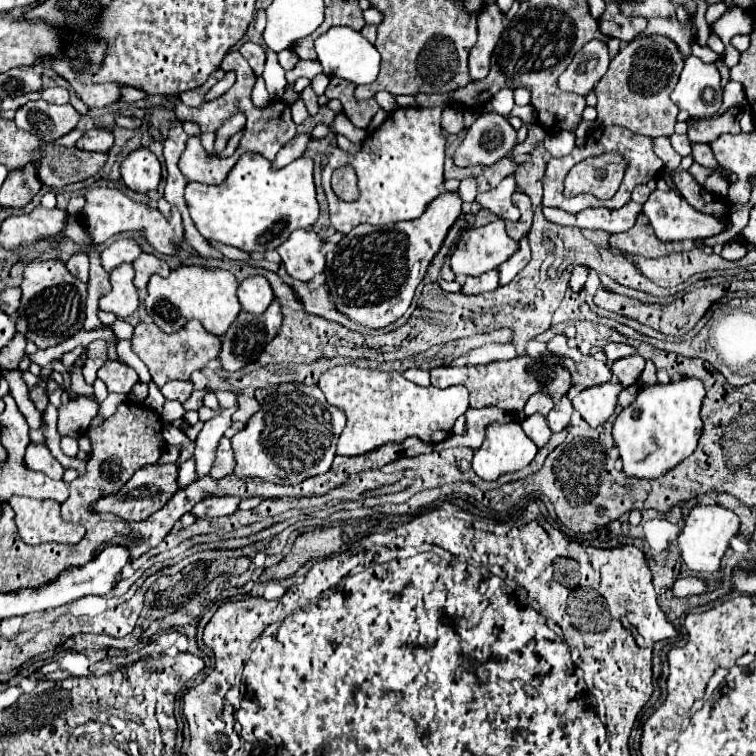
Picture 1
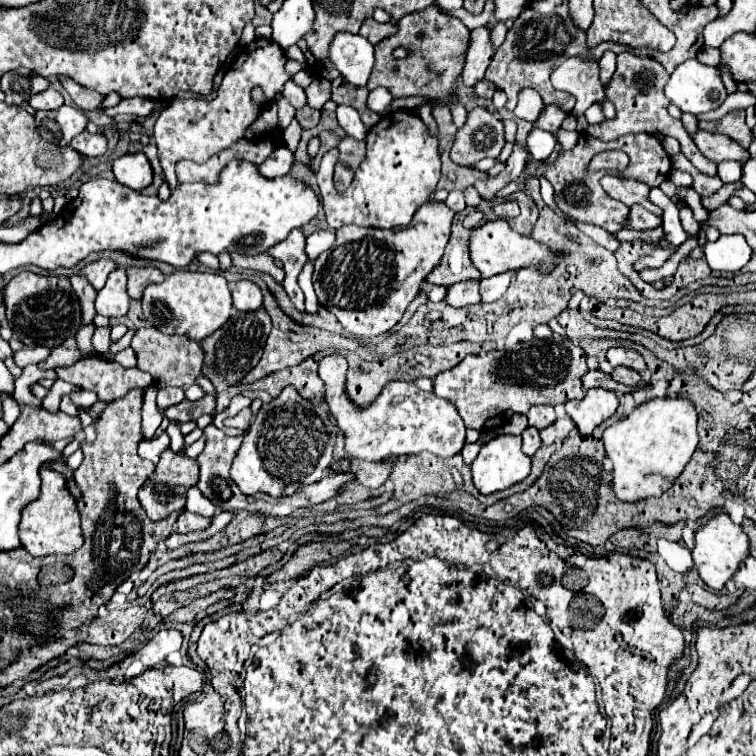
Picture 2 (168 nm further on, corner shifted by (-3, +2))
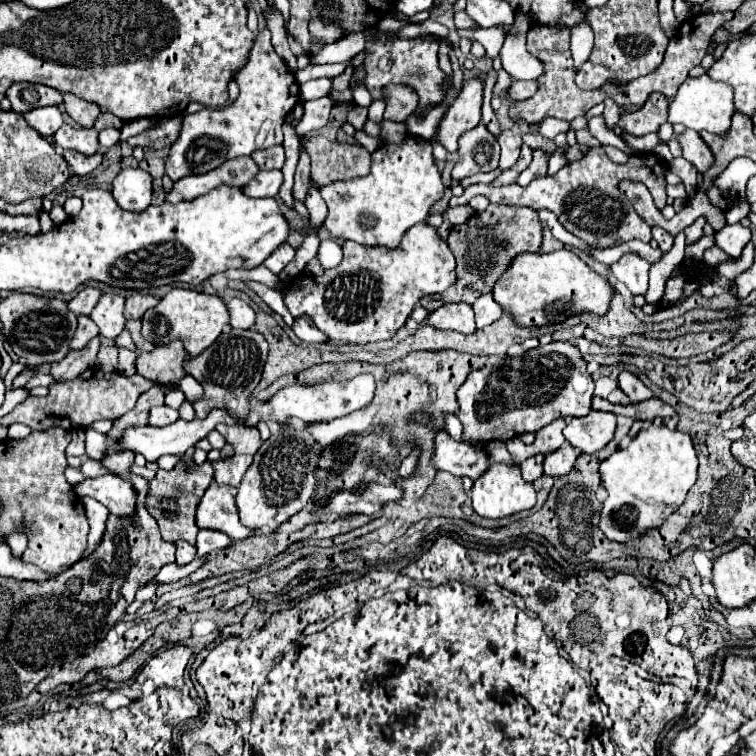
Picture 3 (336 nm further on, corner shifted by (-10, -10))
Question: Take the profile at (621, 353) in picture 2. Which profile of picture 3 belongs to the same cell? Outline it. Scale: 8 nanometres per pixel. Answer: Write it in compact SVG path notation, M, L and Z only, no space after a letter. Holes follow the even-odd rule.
M620 372L618 386L630 396L632 402L642 402L642 400L648 400L648 398L654 396L652 390L638 376L634 376L630 372Z

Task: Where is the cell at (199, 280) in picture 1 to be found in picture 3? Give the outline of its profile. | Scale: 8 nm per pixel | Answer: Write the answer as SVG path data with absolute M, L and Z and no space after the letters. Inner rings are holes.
M174 288L170 290L158 306L150 308L146 316L142 316L142 336L156 346L168 344L172 340L182 340L188 354L194 358L202 350L206 350L214 340L222 334L224 326L230 324L230 314L226 302L216 294L204 294L192 288Z

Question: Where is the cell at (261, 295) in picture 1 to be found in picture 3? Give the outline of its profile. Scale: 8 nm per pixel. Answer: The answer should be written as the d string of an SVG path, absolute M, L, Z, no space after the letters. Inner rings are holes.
M232 298L228 302L228 312L230 312L230 324L232 324L232 328L248 330L248 328L254 326L256 312L242 298Z

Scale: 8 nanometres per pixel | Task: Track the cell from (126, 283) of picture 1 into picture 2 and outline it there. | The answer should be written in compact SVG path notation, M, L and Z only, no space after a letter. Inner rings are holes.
M113 270L107 278L107 284L97 292L95 310L107 318L121 318L129 310L131 298L127 296L127 272Z

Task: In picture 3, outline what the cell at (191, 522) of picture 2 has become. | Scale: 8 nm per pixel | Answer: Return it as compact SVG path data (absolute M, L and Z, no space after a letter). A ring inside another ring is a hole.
M178 540L176 542L176 562L178 564L188 564L188 562L192 562L194 558L196 558L196 546L192 546L192 544L186 544L186 540L182 542L182 540Z

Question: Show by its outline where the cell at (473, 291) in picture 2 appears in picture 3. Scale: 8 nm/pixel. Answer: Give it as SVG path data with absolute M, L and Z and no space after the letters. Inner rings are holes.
M444 304L428 316L428 324L434 328L456 330L462 334L472 334L476 330L474 310L470 304Z

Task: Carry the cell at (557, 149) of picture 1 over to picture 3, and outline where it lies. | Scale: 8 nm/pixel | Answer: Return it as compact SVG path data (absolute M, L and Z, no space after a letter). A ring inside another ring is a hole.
M536 148L534 154L532 154L530 166L518 176L518 184L520 184L520 186L526 186L528 182L532 182L532 180L536 180L536 178L546 176L546 172L548 172L548 160L550 160L550 156L548 156L542 148Z

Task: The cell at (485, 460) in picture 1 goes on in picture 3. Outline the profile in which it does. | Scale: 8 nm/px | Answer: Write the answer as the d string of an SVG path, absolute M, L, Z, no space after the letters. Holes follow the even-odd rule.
M492 464L472 486L470 490L470 498L472 498L472 506L474 510L484 516L484 518L506 518L510 514L522 512L522 510L530 510L536 504L536 490L532 482L526 482L522 478L520 466L514 464Z

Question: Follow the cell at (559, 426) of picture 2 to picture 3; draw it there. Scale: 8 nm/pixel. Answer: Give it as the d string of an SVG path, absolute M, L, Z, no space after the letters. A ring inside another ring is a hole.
M564 444L562 448L550 452L544 460L544 474L548 476L562 476L568 474L576 462L578 452L574 448L570 448L570 444Z

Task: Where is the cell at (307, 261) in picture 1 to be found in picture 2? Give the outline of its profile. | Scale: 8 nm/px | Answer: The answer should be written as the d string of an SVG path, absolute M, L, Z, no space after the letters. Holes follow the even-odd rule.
M293 230L283 242L271 246L267 250L267 254L271 254L273 258L279 258L285 266L285 292L291 298L293 306L299 312L305 312L305 296L297 284L297 276L303 270L303 264L307 262L305 256L305 236L301 230Z

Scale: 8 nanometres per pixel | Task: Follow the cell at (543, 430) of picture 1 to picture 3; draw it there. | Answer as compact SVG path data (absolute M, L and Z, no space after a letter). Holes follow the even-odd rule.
M536 454L526 458L520 468L522 468L522 478L528 482L534 482L536 478L542 476L542 466L544 466L544 454Z

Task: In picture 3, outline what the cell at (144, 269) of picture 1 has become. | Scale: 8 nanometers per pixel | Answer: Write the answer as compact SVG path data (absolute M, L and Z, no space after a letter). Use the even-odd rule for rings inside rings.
M136 292L136 294L132 294L132 296L126 300L124 316L126 316L126 320L130 320L130 318L142 318L144 312L146 312L148 308L154 308L158 302L160 302L160 298L156 298L156 296Z

